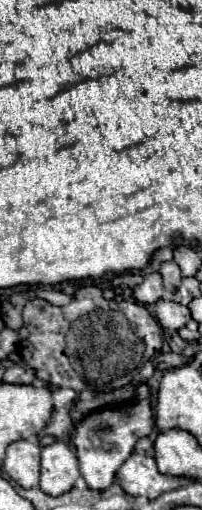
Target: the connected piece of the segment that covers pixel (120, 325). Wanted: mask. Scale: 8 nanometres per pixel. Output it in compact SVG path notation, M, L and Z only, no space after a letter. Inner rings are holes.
M94 286L90 288L80 288L72 296L72 302L64 308L52 306L44 300L30 300L24 306L22 318L24 326L28 328L30 336L26 338L22 358L28 368L36 372L36 378L60 386L60 388L72 388L76 392L82 390L92 390L92 392L110 392L116 388L122 388L132 382L132 374L142 368L144 364L144 352L146 360L150 360L156 352L162 348L162 328L156 322L156 318L146 310L144 304L136 302L122 302L120 308L106 308L104 302L98 302L100 294L92 292ZM74 326L74 344L68 340L68 334Z

